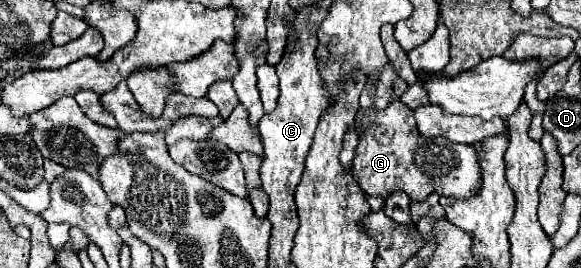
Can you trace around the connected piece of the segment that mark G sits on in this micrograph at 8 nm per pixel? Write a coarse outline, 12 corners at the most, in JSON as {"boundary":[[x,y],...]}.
{"boundary":[[393,101],[359,137],[353,177],[367,195],[401,189],[469,197],[475,147],[423,137]]}

